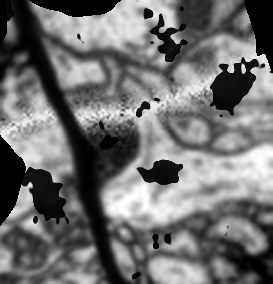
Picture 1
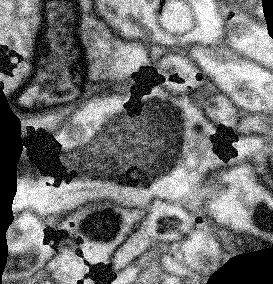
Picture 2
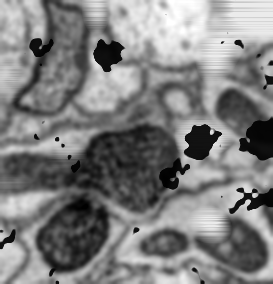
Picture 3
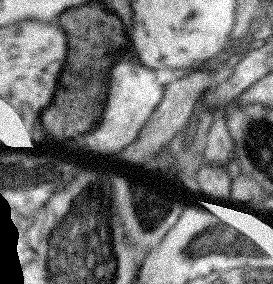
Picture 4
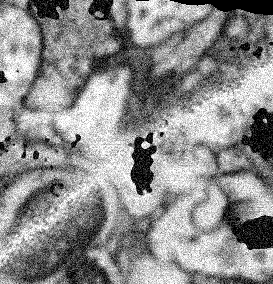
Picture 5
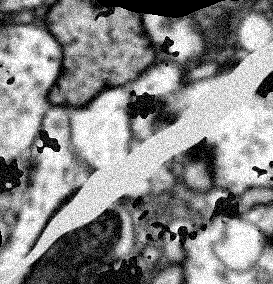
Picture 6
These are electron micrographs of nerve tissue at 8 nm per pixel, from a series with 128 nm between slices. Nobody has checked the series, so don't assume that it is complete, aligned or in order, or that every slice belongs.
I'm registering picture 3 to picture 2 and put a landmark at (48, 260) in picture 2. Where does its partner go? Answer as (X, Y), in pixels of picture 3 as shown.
(24, 269)

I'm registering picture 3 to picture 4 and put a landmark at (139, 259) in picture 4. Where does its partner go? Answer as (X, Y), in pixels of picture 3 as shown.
(129, 223)

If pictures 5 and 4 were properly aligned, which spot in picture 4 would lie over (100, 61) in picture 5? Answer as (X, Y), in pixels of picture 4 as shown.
(124, 75)

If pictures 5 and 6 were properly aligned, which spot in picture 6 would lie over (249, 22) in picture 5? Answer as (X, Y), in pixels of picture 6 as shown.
(270, 27)

